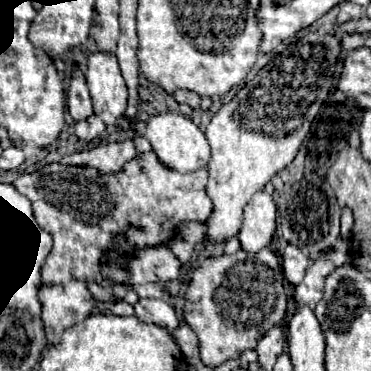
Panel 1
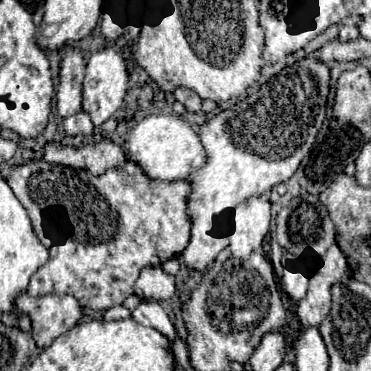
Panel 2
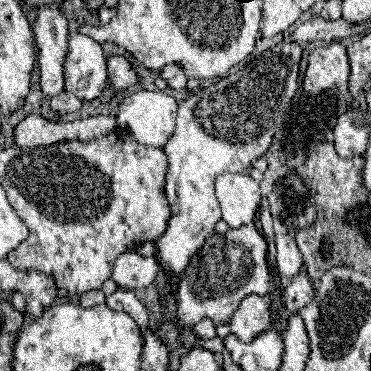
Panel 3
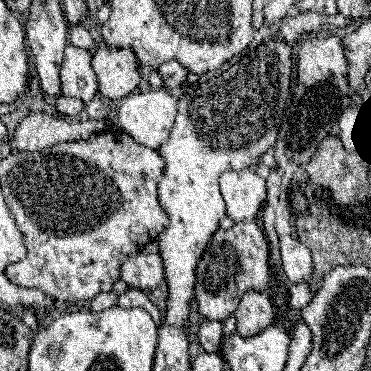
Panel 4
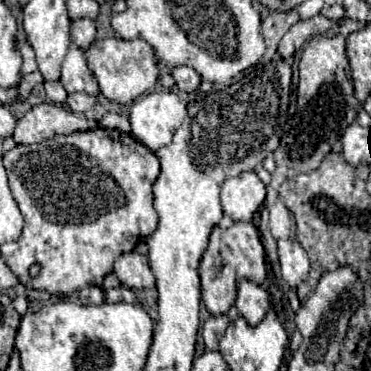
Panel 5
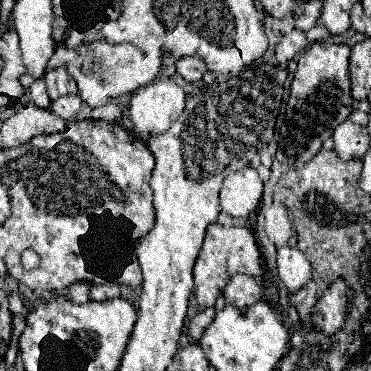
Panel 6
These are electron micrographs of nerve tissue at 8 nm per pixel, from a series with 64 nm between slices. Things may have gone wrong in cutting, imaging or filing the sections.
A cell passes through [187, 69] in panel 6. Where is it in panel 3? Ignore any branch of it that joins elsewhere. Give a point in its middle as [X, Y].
[173, 75]

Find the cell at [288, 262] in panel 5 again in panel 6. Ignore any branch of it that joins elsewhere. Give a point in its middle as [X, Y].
[293, 267]

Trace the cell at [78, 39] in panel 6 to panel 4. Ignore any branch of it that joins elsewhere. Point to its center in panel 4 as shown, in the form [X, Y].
[80, 38]

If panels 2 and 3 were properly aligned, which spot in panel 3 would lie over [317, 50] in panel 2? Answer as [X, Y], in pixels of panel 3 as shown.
[299, 29]

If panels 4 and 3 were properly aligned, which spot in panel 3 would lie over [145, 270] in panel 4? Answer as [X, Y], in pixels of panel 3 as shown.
[134, 272]

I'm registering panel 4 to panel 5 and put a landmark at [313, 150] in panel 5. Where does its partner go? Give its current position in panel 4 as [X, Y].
[310, 135]

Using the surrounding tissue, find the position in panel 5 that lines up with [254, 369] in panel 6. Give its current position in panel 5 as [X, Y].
[264, 369]

